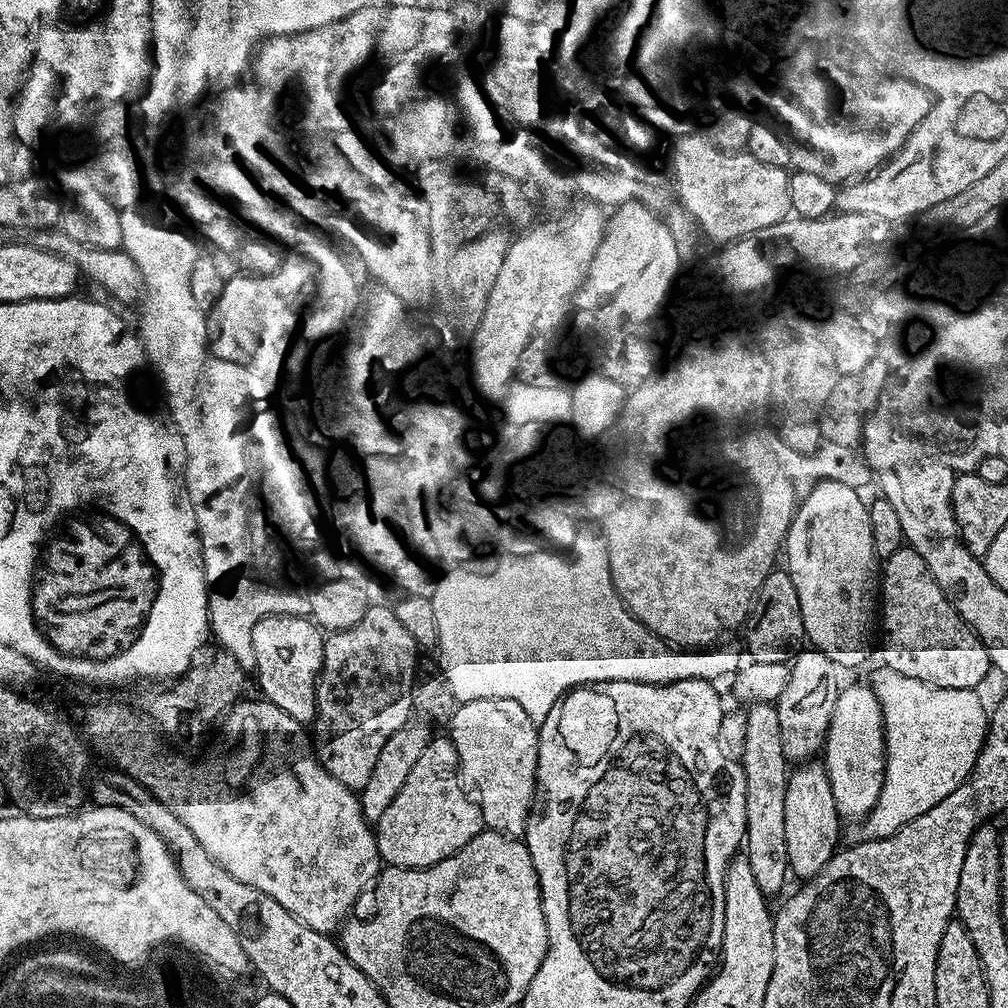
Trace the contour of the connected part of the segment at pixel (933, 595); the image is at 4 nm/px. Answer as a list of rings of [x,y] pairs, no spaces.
[[[907,546],[894,550],[894,554],[883,561],[878,576],[878,628],[879,631],[880,628],[884,631],[883,663],[898,674],[906,674],[906,678],[918,678],[939,688],[976,690],[981,687],[979,684],[987,678],[992,668],[986,646],[956,613],[956,607],[948,599],[948,593],[940,589],[938,582],[934,582],[926,562],[922,562],[919,554]]]

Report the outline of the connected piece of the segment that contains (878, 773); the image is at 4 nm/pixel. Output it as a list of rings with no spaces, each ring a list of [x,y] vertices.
[[[867,683],[852,684],[849,688],[848,685],[841,687],[838,702],[834,702],[834,714],[828,723],[828,737],[824,740],[822,763],[824,769],[828,771],[834,802],[841,817],[867,816],[878,800],[884,781],[884,719],[878,698]]]

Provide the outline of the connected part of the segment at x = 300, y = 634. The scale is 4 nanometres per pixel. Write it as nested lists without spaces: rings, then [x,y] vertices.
[[[303,615],[267,616],[254,626],[252,649],[256,663],[254,675],[263,699],[290,714],[302,726],[315,719],[316,679],[320,676],[325,633]]]

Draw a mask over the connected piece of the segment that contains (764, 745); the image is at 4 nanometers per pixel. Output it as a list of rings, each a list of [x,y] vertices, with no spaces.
[[[775,703],[750,704],[744,712],[746,718],[746,738],[742,746],[742,758],[738,761],[744,768],[746,778],[746,834],[743,851],[750,862],[750,871],[754,874],[754,882],[762,890],[765,898],[773,898],[790,880],[788,867],[788,851],[786,850],[786,786],[790,762],[782,754],[782,730],[778,730],[778,714]]]

